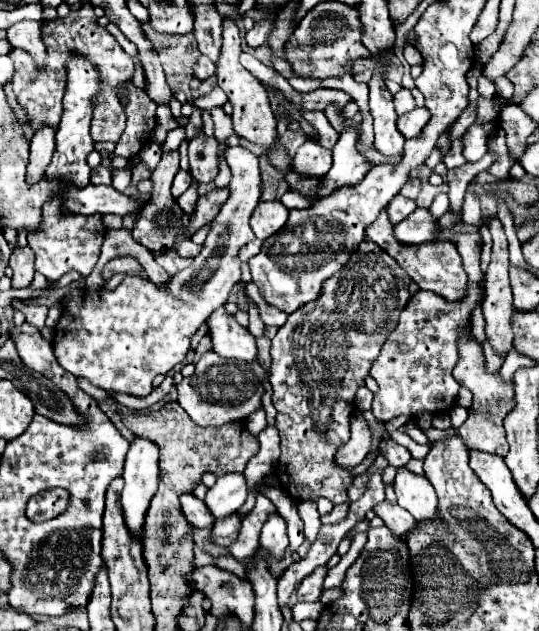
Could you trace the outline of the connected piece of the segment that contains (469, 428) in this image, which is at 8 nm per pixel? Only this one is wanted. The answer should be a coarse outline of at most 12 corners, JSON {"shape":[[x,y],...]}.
{"shape":[[460,333],[454,379],[472,391],[456,431],[468,449],[504,457],[502,421],[514,385],[486,371],[482,347]]}

